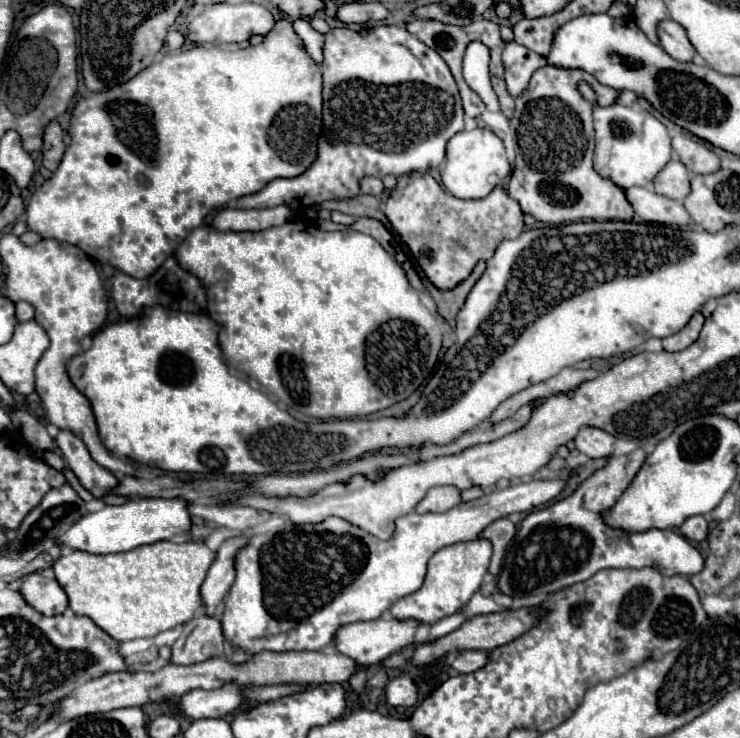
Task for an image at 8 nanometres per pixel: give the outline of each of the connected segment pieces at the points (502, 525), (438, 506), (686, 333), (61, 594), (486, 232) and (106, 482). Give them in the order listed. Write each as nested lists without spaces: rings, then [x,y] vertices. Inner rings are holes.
[[[500,518],[494,524],[490,524],[480,536],[488,538],[492,542],[493,554],[491,557],[489,572],[497,576],[502,568],[503,558],[506,552],[506,546],[510,544],[510,540],[516,534],[516,526],[512,520],[508,518]]]
[[[434,486],[428,490],[428,494],[418,502],[416,512],[448,512],[452,506],[460,504],[460,490],[456,486]]]
[[[696,312],[696,314],[690,318],[690,322],[688,322],[680,332],[676,332],[676,334],[672,334],[672,336],[668,336],[668,338],[662,340],[664,350],[668,350],[668,352],[680,352],[680,350],[688,348],[692,342],[696,342],[696,338],[698,338],[698,334],[700,334],[700,330],[702,330],[704,320],[706,320],[706,318],[702,316],[702,312]]]
[[[40,572],[28,574],[20,586],[20,592],[26,602],[44,616],[56,616],[68,608],[68,596],[64,588],[56,580],[44,578]]]
[[[418,172],[398,180],[398,186],[386,200],[384,212],[426,276],[442,290],[458,286],[470,276],[478,260],[490,258],[502,240],[516,238],[524,230],[522,210],[504,186],[496,186],[482,200],[458,200],[442,190],[430,174]]]
[[[62,430],[56,436],[56,444],[62,452],[64,462],[78,476],[80,484],[96,498],[102,498],[104,494],[108,494],[108,490],[112,490],[112,486],[116,486],[118,480],[114,478],[114,474],[92,460],[86,444],[76,434],[72,434],[70,430]]]

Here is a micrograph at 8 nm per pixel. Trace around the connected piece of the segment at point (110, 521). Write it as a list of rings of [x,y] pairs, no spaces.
[[[130,498],[118,506],[106,504],[102,510],[82,516],[66,534],[58,538],[58,544],[68,544],[70,548],[92,554],[110,554],[134,550],[138,546],[154,544],[160,540],[188,536],[192,528],[192,514],[188,504],[190,502],[184,498]]]

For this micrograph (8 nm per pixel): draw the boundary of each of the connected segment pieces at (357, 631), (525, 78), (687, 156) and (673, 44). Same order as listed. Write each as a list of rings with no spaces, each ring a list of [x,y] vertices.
[[[384,616],[380,620],[374,620],[374,622],[354,622],[354,624],[348,624],[348,626],[342,626],[338,632],[336,632],[336,650],[348,658],[352,658],[358,666],[362,666],[364,669],[357,672],[349,679],[349,684],[352,689],[361,694],[366,688],[367,670],[380,664],[384,658],[388,658],[392,652],[398,652],[406,646],[412,646],[414,644],[414,636],[416,636],[416,630],[420,628],[422,624],[418,620],[398,620],[398,618],[392,618],[392,616]]]
[[[508,42],[502,54],[504,70],[506,70],[506,84],[508,92],[512,96],[518,96],[530,82],[532,74],[546,66],[546,58],[528,50],[526,46],[520,46],[516,42]]]
[[[678,134],[672,138],[672,148],[682,164],[694,174],[712,174],[720,168],[718,156],[698,138],[690,134]]]
[[[670,18],[660,22],[658,26],[658,44],[680,62],[690,62],[694,56],[694,46],[690,44],[684,28]]]

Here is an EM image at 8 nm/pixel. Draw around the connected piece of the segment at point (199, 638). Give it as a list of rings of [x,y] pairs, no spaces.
[[[210,614],[196,616],[182,626],[178,640],[172,646],[174,664],[196,664],[216,658],[224,652],[220,620]]]

